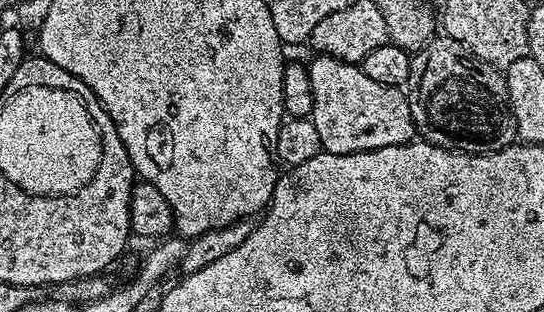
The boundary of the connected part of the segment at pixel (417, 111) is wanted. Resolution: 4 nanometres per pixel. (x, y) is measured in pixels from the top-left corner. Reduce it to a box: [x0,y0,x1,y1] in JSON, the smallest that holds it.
[404,35,518,153]

